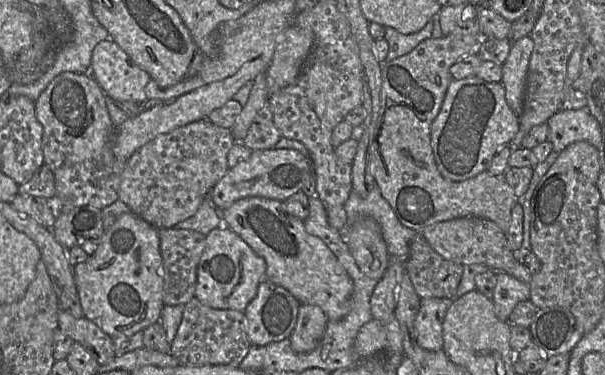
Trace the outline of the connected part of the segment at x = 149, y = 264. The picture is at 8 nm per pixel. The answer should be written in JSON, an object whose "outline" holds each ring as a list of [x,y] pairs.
{"outline":[[[133,212],[123,213],[103,233],[96,251],[73,267],[76,289],[84,316],[109,336],[131,336],[160,321],[163,303],[162,256],[158,229]]]}

